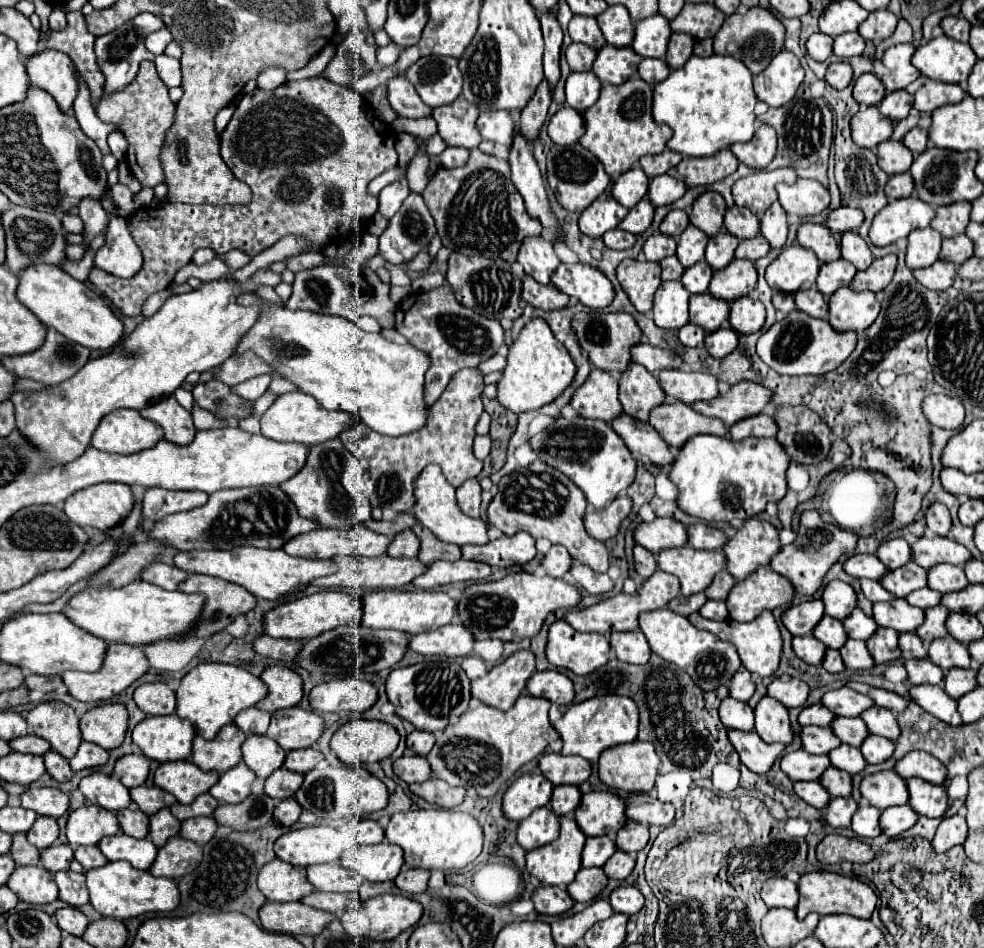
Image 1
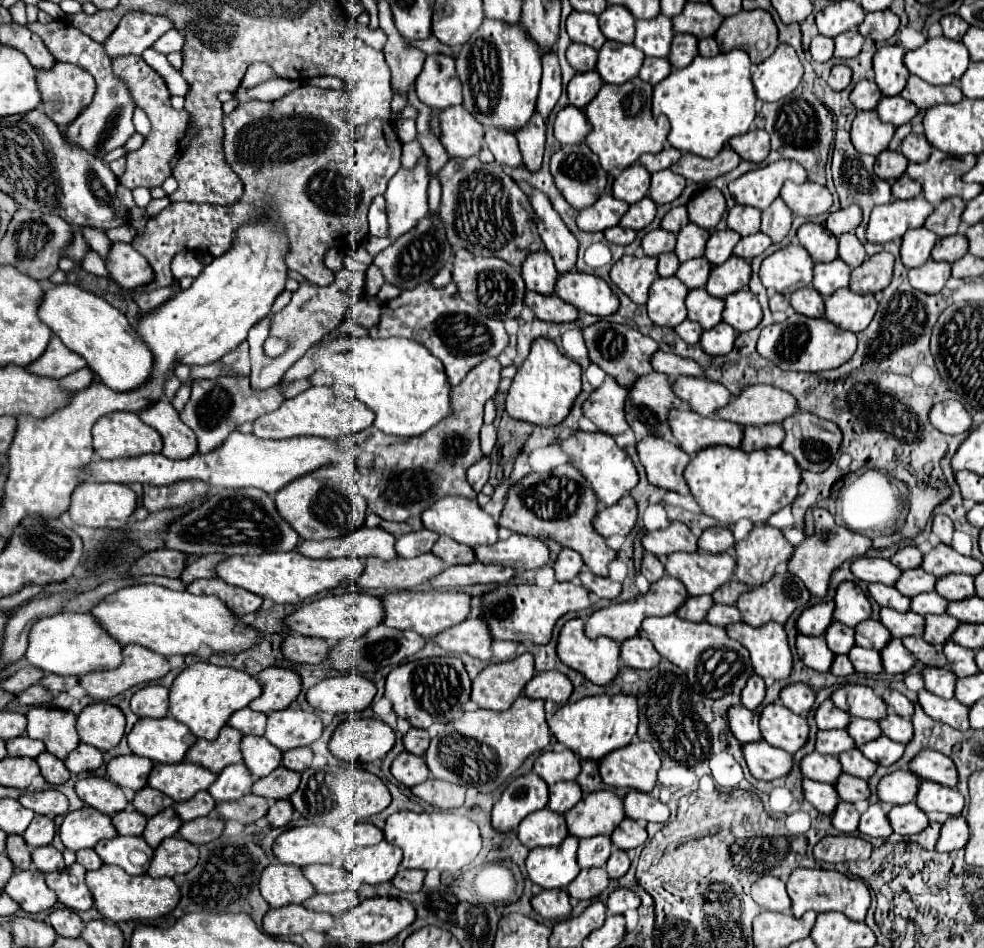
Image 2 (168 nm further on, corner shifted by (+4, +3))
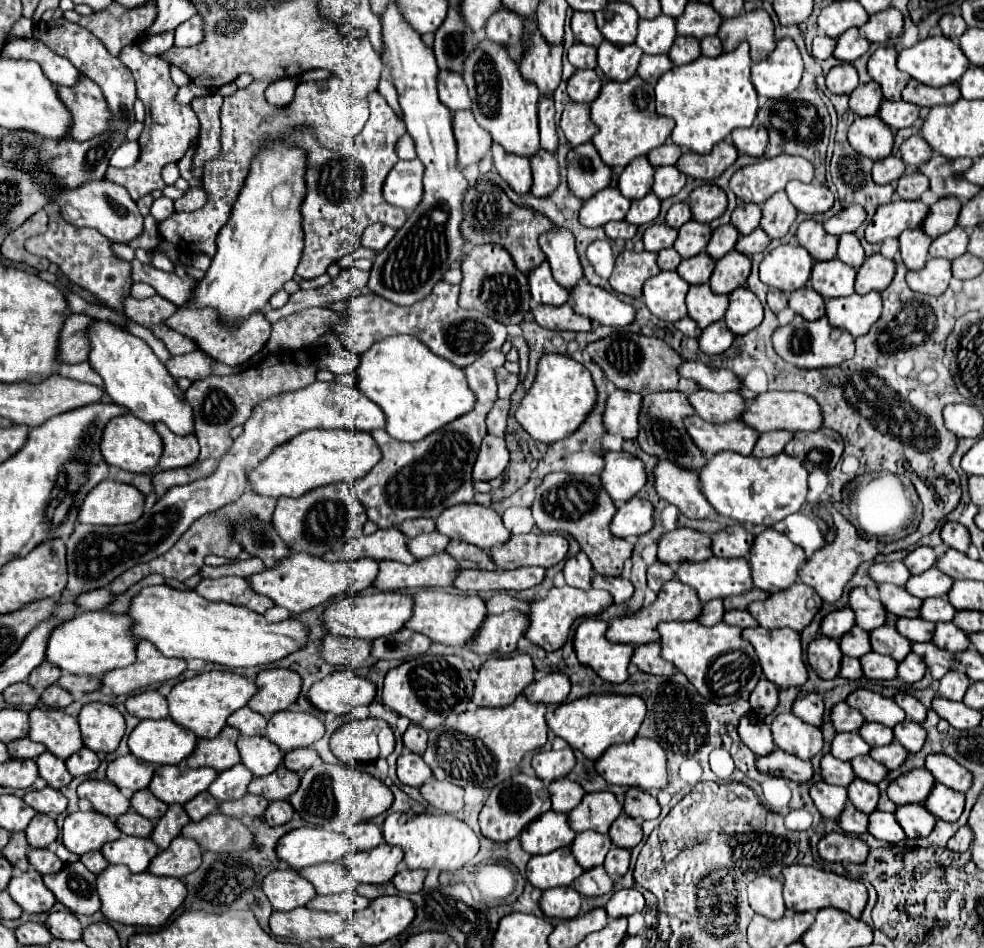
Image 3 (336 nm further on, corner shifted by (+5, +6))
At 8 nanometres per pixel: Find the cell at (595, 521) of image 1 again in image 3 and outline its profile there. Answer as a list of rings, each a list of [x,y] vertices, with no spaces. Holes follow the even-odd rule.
[[[632,497],[628,503],[624,503],[616,511],[616,515],[610,523],[610,531],[612,531],[612,535],[624,537],[624,539],[632,537],[632,535],[642,535],[642,533],[650,531],[654,525],[652,513],[654,513],[654,507],[650,501]]]

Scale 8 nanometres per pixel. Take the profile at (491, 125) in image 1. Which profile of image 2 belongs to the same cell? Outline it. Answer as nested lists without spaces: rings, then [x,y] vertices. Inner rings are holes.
[[[491,128],[485,132],[485,142],[487,142],[487,148],[495,156],[495,162],[511,166],[511,168],[517,168],[523,164],[521,152],[517,146],[517,138],[513,134],[507,134],[505,130]]]

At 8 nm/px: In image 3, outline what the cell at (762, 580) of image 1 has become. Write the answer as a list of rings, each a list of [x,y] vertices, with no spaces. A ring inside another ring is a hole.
[[[796,581],[788,589],[772,593],[764,601],[750,603],[748,613],[764,629],[790,627],[794,631],[802,631],[812,621],[820,605],[822,599],[816,595],[816,591],[802,581]]]

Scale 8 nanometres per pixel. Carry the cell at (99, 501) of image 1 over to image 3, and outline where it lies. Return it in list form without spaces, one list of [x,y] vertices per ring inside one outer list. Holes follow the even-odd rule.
[[[104,479],[88,491],[78,511],[80,523],[90,525],[122,525],[142,515],[144,495],[126,483]]]

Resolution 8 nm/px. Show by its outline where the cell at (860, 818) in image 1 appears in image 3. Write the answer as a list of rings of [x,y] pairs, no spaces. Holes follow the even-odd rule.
[[[880,809],[870,813],[868,833],[872,833],[876,839],[888,841],[888,843],[898,843],[906,837],[902,827],[898,825],[894,813],[886,813],[886,811],[880,811]]]

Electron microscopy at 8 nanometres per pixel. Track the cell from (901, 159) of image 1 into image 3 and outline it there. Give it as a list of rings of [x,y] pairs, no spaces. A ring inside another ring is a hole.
[[[888,155],[880,161],[874,161],[872,167],[872,179],[876,183],[890,183],[890,181],[898,181],[904,175],[904,161],[900,157]]]

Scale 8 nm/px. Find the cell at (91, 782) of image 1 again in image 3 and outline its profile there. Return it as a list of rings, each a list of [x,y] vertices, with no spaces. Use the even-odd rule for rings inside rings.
[[[98,779],[82,781],[78,785],[78,797],[86,797],[98,813],[110,819],[116,819],[118,815],[130,809],[130,801],[122,795],[122,791],[114,783],[108,781],[98,781]]]

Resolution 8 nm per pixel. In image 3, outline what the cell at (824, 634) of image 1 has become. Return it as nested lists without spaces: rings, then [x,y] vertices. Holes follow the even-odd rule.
[[[852,627],[852,631],[848,631],[840,637],[840,651],[848,657],[862,657],[864,653],[868,653],[870,651],[868,631],[864,631],[860,627]]]

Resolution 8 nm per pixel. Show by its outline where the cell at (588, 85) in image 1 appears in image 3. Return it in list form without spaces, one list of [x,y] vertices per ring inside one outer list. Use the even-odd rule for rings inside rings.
[[[576,71],[568,79],[568,95],[576,103],[592,103],[600,95],[600,77],[596,71]]]

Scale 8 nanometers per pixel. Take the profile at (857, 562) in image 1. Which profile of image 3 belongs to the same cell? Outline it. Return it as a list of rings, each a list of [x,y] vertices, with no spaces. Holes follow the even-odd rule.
[[[902,561],[872,563],[870,569],[868,569],[868,575],[876,583],[894,583],[894,585],[900,585],[900,587],[904,587],[904,583],[910,577],[910,573],[908,573],[908,569],[904,567]]]

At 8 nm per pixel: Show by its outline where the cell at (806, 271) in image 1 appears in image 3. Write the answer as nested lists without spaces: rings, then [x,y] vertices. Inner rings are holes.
[[[780,245],[760,263],[760,281],[784,293],[792,293],[806,285],[812,265],[814,261],[804,247]]]

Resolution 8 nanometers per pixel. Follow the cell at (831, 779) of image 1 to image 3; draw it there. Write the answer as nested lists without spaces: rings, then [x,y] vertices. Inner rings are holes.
[[[854,779],[848,785],[848,799],[852,801],[852,805],[864,813],[872,813],[876,809],[878,803],[878,787],[874,783],[862,781],[862,779]]]

